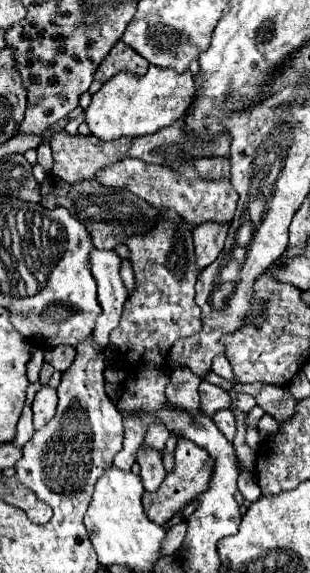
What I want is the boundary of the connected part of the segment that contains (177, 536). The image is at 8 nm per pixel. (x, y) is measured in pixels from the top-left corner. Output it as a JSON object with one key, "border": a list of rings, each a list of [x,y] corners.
{"border":[[[183,521],[177,525],[172,526],[166,532],[166,536],[162,542],[161,555],[171,556],[182,545],[187,532],[187,522]]]}

